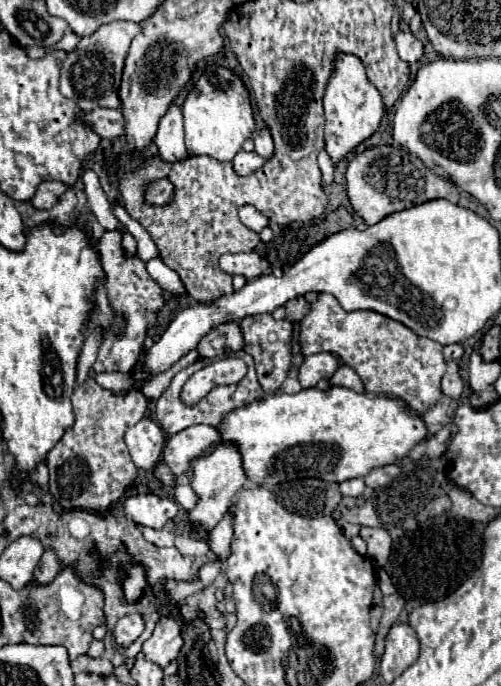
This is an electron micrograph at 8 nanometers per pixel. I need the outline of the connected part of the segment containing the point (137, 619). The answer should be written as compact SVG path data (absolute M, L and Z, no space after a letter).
M127 614L127 616L119 618L119 622L117 622L115 630L113 630L113 636L115 636L117 646L127 648L141 636L143 630L145 630L143 616L141 614Z

